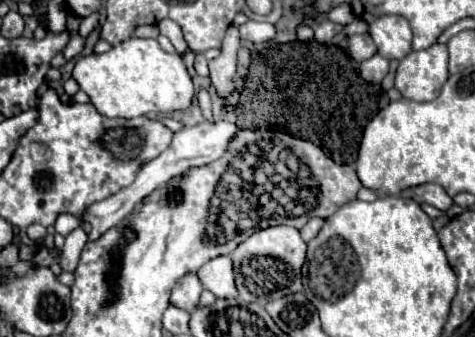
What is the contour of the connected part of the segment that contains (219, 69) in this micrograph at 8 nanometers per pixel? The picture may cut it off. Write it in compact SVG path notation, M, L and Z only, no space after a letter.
M232 24L231 28L226 30L219 58L209 62L211 84L223 100L227 100L227 96L231 96L235 89L243 84L243 80L236 74L240 40L239 28Z

